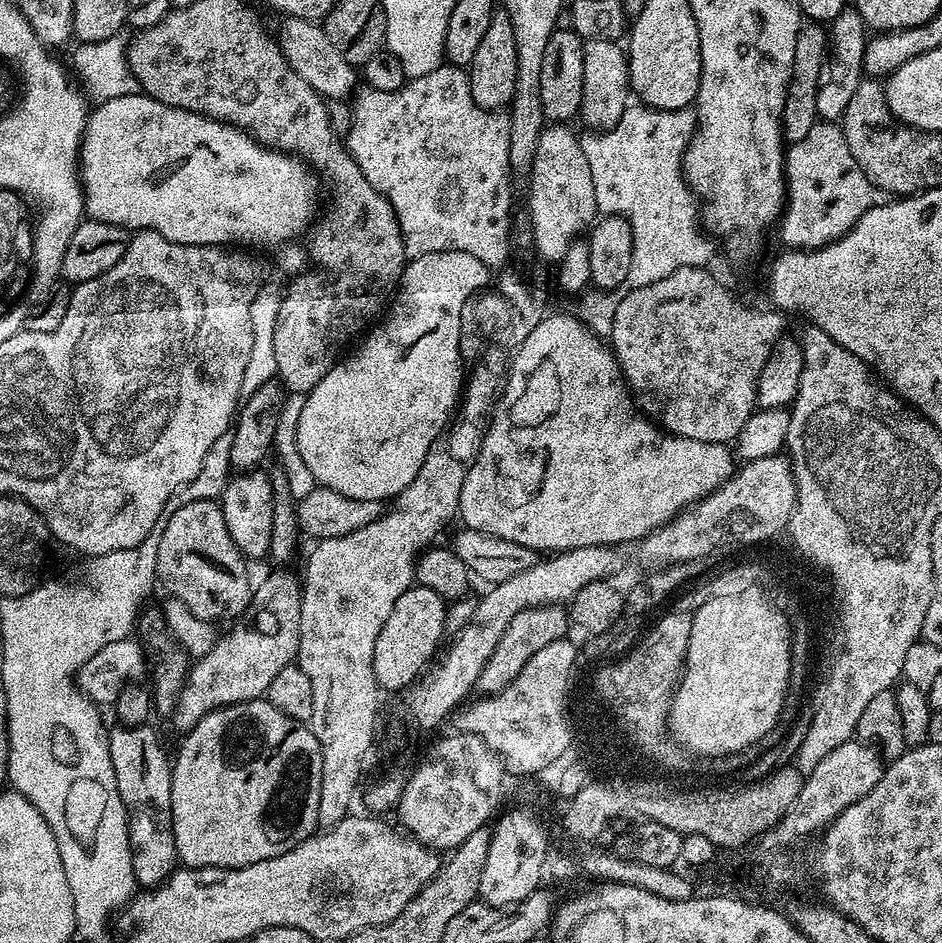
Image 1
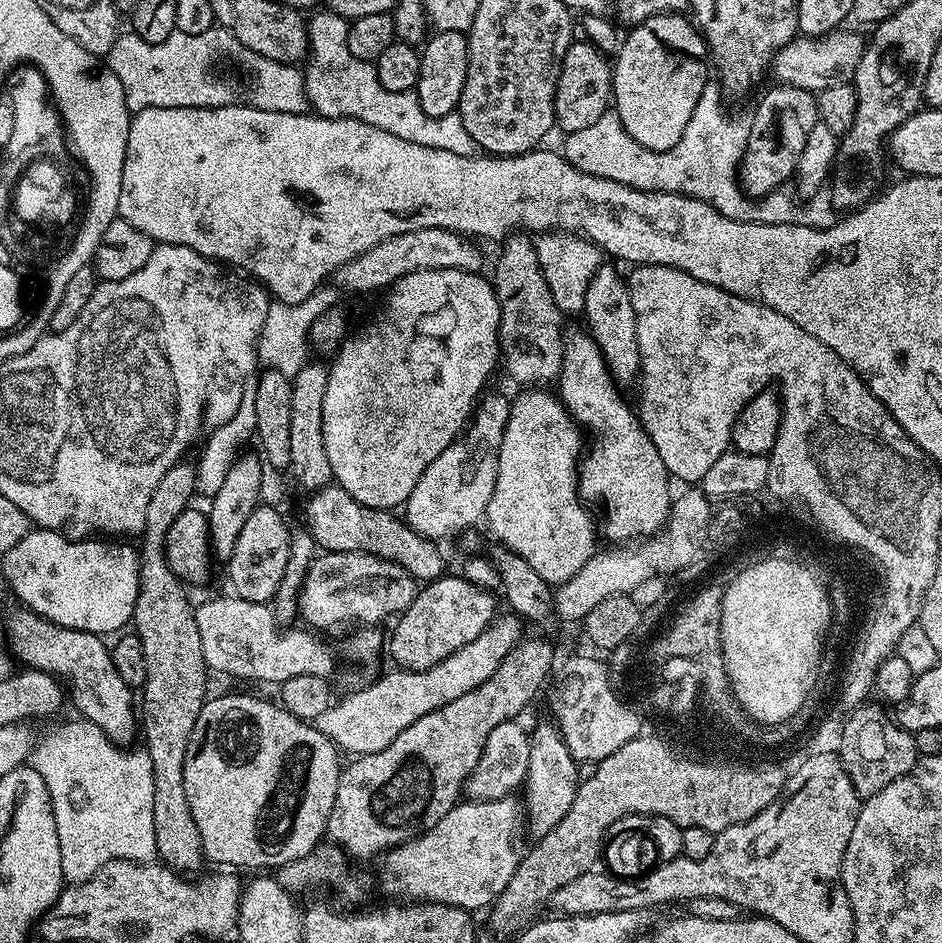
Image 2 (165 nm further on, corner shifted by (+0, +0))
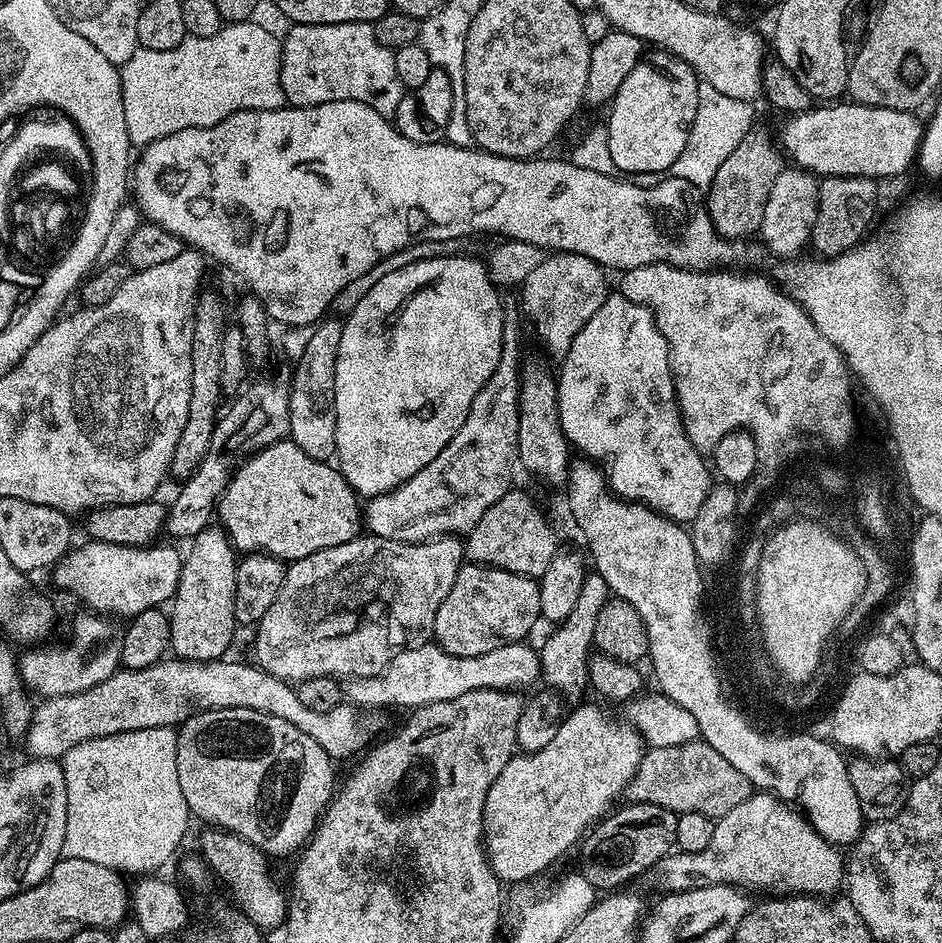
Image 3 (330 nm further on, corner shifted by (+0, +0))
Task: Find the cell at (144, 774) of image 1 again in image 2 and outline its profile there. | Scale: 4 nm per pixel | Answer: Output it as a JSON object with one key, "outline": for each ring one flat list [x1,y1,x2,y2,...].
{"outline":[[16,606,16,609,8,616,8,621,4,624,3,631,8,637,8,647,17,661,21,660,24,668,33,668,43,672,49,672,57,680,63,682,70,689,70,704,77,708,79,715,85,720,94,722,98,730,110,738,110,742,117,746,128,746,133,743,132,739,138,736,138,708,132,704,133,689,128,687,126,682,122,682,118,675,118,669,114,666,114,658,109,645,99,635,83,632,78,629,64,628,54,621,40,617,31,609,23,606]]}

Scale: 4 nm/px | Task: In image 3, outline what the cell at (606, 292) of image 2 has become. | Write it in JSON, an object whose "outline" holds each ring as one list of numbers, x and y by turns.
{"outline":[[610,294,594,310,594,318,578,330,574,342,568,352,563,353,562,361,564,365,560,368,560,376,555,381,557,388,557,408,560,415,561,430,564,431,565,438,573,449,580,451,581,457,587,458,591,463,597,465,604,473,605,480,608,481,609,488,615,495,622,500,630,500,634,504,643,504,645,508,652,509,653,512,659,512,668,520,677,522,690,522,702,510,702,502,706,502,706,494,714,486,714,476,710,471,710,464,707,459,700,457,701,449,692,443,691,436,688,435,686,421,680,415,680,403,676,400,676,383,672,381,672,367,668,365,668,347,666,338,662,338,662,330,658,330,656,320,652,317,652,311,644,307,643,304,630,302,630,298,619,294]]}

